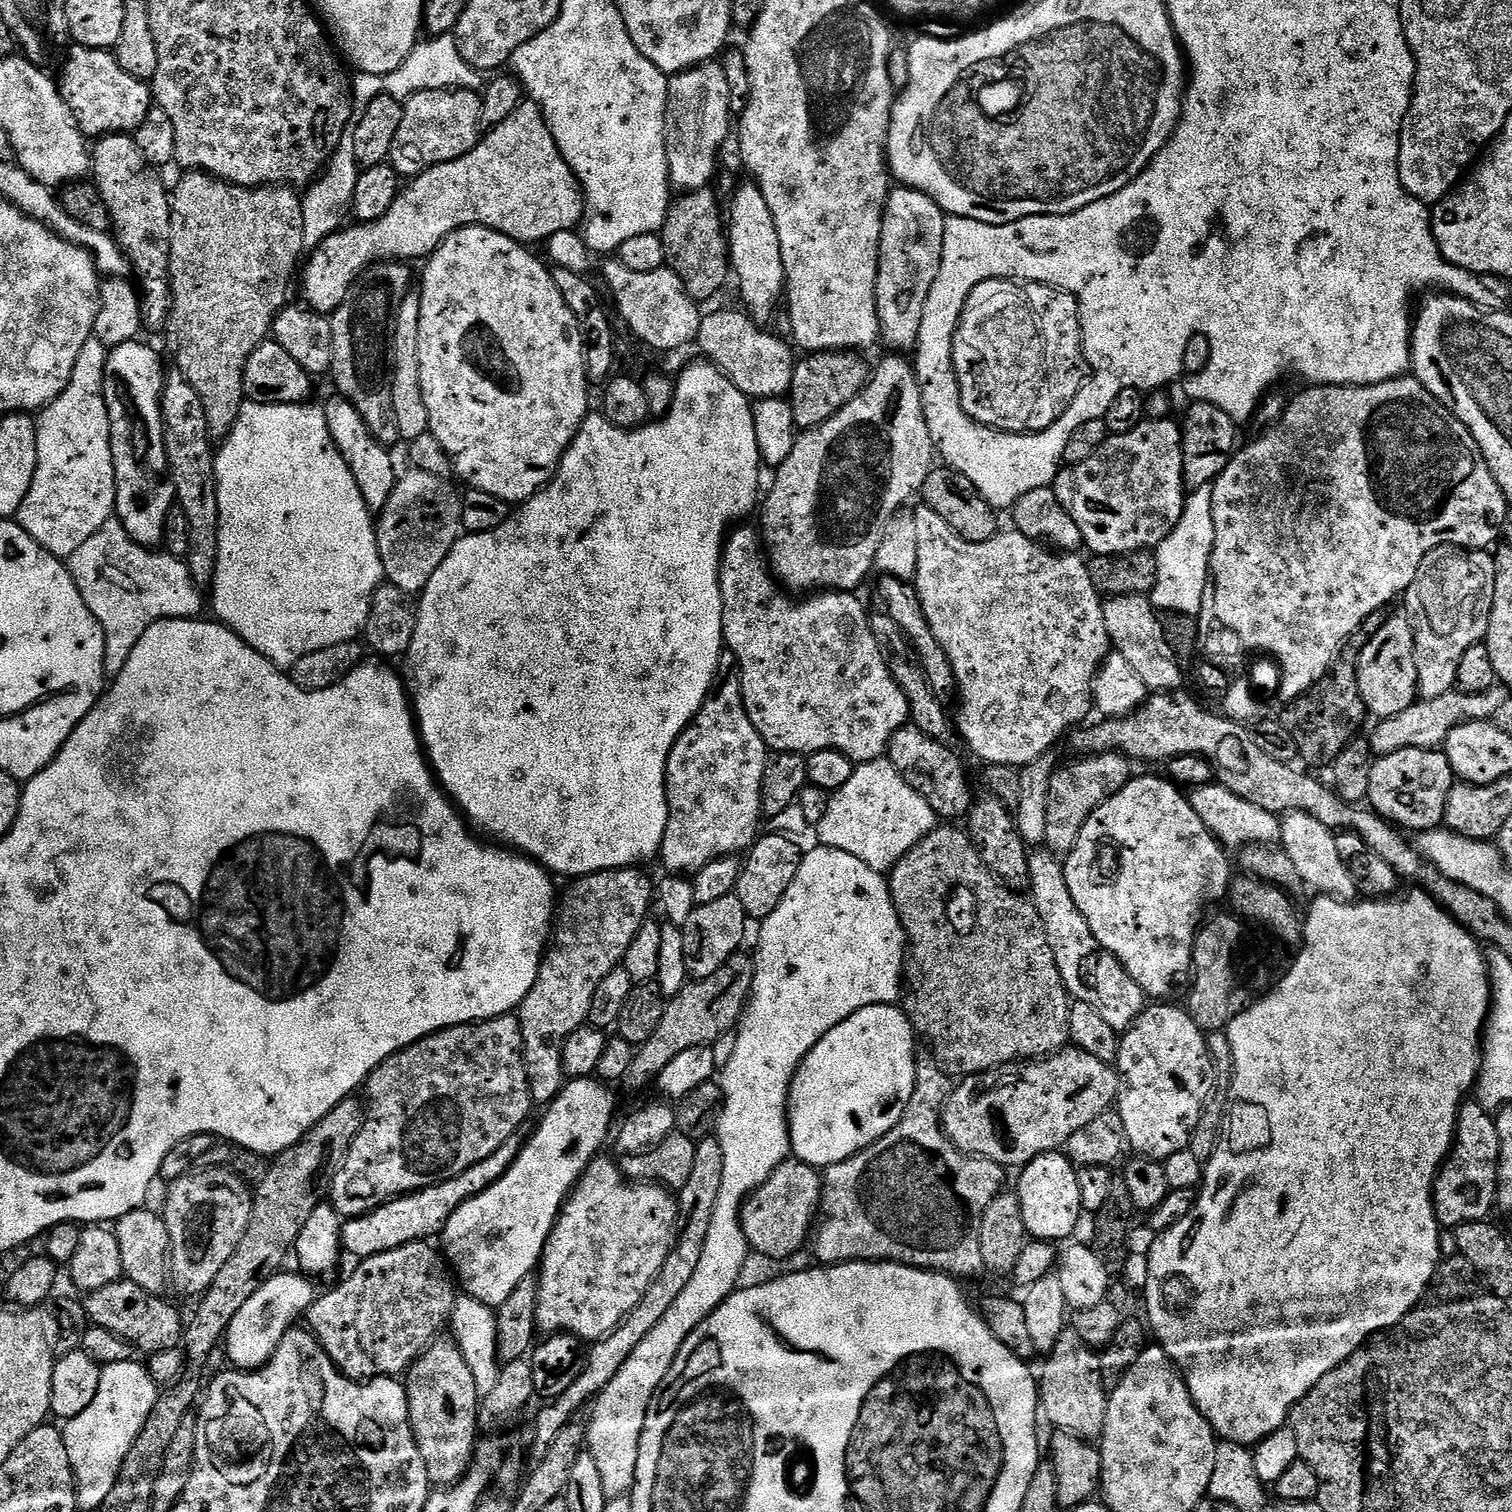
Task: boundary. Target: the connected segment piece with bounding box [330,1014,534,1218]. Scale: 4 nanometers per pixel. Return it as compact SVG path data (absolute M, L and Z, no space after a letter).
M509 1014L507 1016L495 1016L492 1020L476 1020L473 1024L459 1024L453 1028L443 1028L440 1032L432 1032L429 1036L423 1036L418 1042L414 1042L408 1048L403 1048L400 1052L395 1052L390 1058L386 1058L380 1065L372 1071L371 1076L366 1081L368 1088L368 1108L366 1119L358 1138L350 1146L348 1156L344 1160L343 1166L336 1174L330 1189L330 1200L341 1217L351 1218L363 1216L369 1212L380 1208L384 1204L389 1204L397 1196L407 1196L410 1192L421 1192L424 1188L429 1188L435 1184L446 1182L482 1162L482 1158L490 1158L508 1140L517 1135L516 1131L528 1120L528 1115L534 1109L532 1099L532 1080L528 1076L528 1062L526 1059L526 1041L524 1031L520 1025L519 1015Z

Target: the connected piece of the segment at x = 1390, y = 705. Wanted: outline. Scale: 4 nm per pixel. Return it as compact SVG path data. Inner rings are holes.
M1392 616L1360 649L1356 668L1361 698L1369 713L1376 718L1402 714L1415 704L1420 691L1420 674L1416 661L1416 629L1413 621L1404 616Z

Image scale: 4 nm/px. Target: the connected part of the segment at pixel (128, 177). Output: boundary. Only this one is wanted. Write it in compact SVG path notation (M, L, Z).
M104 134L97 140L100 141L94 144L95 183L99 185L100 196L112 215L112 227L120 246L130 255L131 261L136 262L136 268L140 271L140 280L144 283L142 300L146 305L147 319L160 320L163 316L165 319L171 313L174 301L173 277L170 270L168 272L174 243L174 204L170 199L169 189L168 192L164 189L164 180L156 173L159 171L153 167L131 135Z

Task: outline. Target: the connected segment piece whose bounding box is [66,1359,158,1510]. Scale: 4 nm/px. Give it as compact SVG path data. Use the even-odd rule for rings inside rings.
M135 1359L120 1361L117 1364L107 1365L103 1369L101 1385L98 1387L97 1397L90 1406L86 1407L77 1417L69 1419L66 1426L66 1439L72 1453L72 1466L76 1469L78 1477L78 1504L81 1509L99 1509L102 1502L114 1490L116 1479L120 1477L120 1468L130 1454L134 1442L146 1426L150 1414L156 1405L158 1385L155 1377L147 1367L138 1364Z

